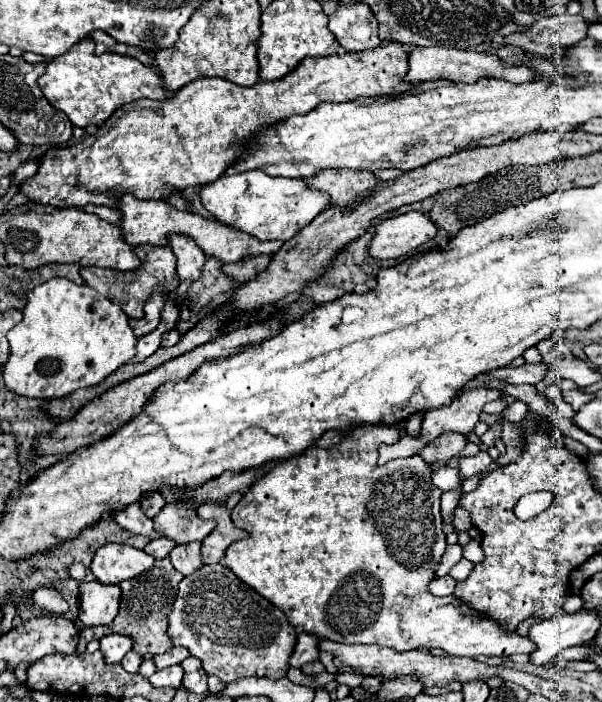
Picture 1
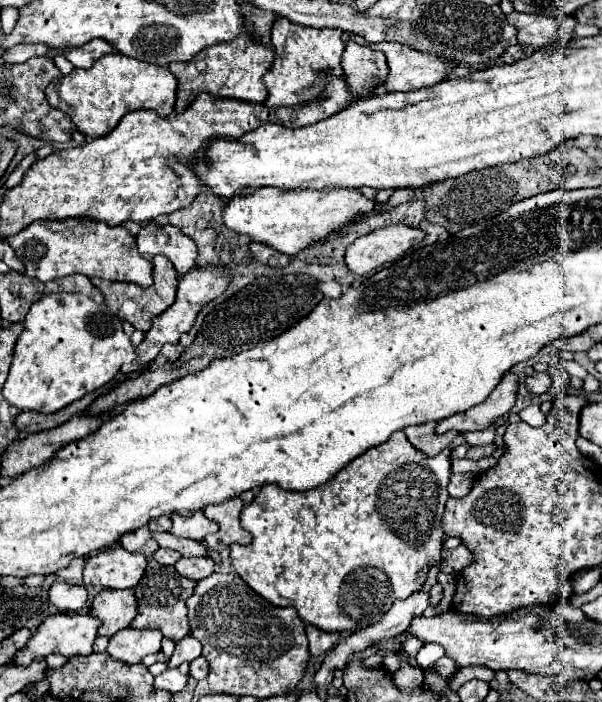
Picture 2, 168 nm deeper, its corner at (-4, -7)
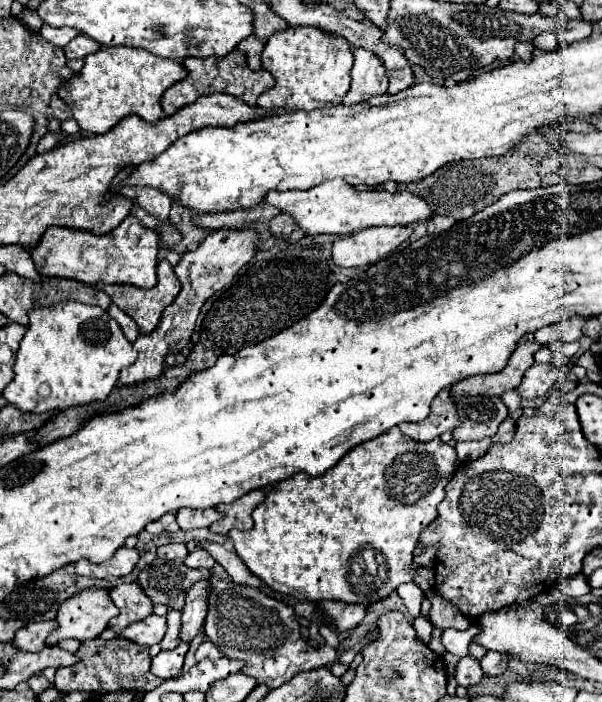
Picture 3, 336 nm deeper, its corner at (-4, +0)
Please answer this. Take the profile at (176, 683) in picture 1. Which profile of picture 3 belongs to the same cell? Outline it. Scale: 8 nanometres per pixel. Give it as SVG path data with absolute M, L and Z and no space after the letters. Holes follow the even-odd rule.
M181 643L179 647L175 647L171 651L161 651L157 657L153 657L151 673L157 675L157 677L161 677L161 679L179 677L187 649L189 649L189 645Z

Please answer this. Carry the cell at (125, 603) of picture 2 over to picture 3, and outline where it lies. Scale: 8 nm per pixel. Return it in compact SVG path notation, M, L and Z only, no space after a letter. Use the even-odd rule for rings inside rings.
M123 583L111 589L111 599L119 607L119 615L109 621L109 627L121 633L129 623L141 621L153 613L151 599L143 593L139 583Z

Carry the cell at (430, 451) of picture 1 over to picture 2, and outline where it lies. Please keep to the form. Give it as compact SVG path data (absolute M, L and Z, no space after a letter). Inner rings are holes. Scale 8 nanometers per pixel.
M427 422L427 424L417 424L417 426L407 426L405 428L405 434L407 434L409 442L419 452L423 452L427 458L433 458L439 452L443 452L445 448L449 448L453 438L457 436L457 432L447 432L447 434L437 436L433 428L435 428L435 422Z

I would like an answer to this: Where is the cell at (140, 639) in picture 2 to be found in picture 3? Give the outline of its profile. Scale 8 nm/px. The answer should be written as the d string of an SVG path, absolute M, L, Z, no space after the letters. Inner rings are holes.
M153 613L147 619L123 629L121 637L127 637L127 639L139 643L139 645L151 647L153 643L161 643L165 631L167 631L167 619Z

